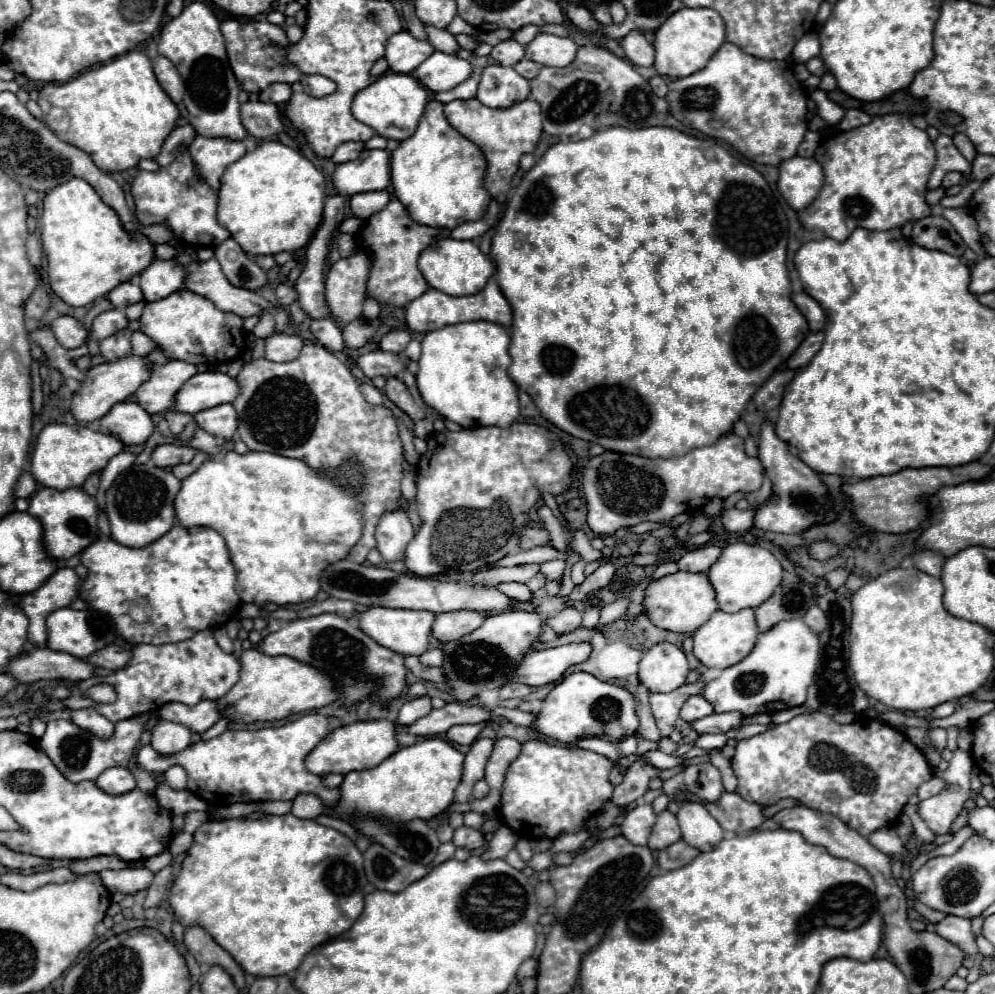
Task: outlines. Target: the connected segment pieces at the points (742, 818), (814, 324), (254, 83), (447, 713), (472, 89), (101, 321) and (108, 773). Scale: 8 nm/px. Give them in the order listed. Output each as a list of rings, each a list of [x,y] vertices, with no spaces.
[[[723,793],[719,801],[705,803],[705,807],[725,831],[735,835],[757,829],[765,821],[763,807],[745,801],[737,793]]]
[[[801,291],[801,293],[795,293],[793,295],[793,303],[807,317],[809,331],[817,333],[817,331],[823,331],[825,329],[825,311],[821,309],[821,305],[813,297],[809,297],[807,293]]]
[[[228,17],[221,23],[221,33],[225,37],[225,47],[227,47],[227,55],[229,55],[229,63],[231,69],[241,85],[243,91],[247,93],[261,93],[267,85],[281,81],[281,83],[295,83],[301,81],[305,85],[305,91],[313,97],[323,97],[335,91],[335,83],[329,81],[321,75],[303,75],[299,73],[291,63],[285,61],[285,49],[289,45],[283,27],[273,25],[269,21],[249,20]]]
[[[459,701],[445,703],[441,709],[431,709],[429,715],[421,717],[409,727],[403,727],[407,733],[427,737],[427,735],[441,735],[447,733],[453,725],[461,723],[485,723],[489,721],[491,713],[481,705],[463,705]]]
[[[469,77],[467,81],[459,83],[455,89],[449,89],[447,93],[437,93],[435,99],[441,103],[449,103],[455,99],[471,99],[471,97],[475,97],[475,93],[477,93],[477,81],[473,77]]]
[[[109,309],[101,315],[95,317],[93,325],[91,325],[91,337],[93,339],[105,339],[121,329],[127,327],[127,317],[121,309]]]
[[[111,767],[105,769],[99,777],[97,777],[97,787],[105,793],[111,795],[121,795],[127,793],[131,789],[135,789],[135,777],[127,767]]]

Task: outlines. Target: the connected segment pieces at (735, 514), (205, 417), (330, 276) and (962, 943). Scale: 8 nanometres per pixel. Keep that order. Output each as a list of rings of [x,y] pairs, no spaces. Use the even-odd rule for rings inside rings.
[[[723,509],[721,513],[721,521],[723,521],[723,529],[727,533],[747,533],[753,527],[753,509],[747,511],[739,511],[739,509]]]
[[[217,405],[203,409],[195,415],[195,421],[203,431],[227,441],[233,439],[237,431],[237,413],[233,405]]]
[[[357,251],[355,255],[333,263],[327,273],[327,303],[331,307],[331,313],[341,323],[349,323],[361,317],[369,265],[369,255],[365,251]]]
[[[947,915],[941,923],[935,925],[935,929],[943,939],[951,941],[953,945],[959,945],[959,949],[963,949],[963,953],[967,953],[967,955],[977,955],[979,953],[975,933],[971,929],[969,919]]]

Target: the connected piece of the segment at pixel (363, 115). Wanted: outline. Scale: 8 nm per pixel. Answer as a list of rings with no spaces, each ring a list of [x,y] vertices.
[[[385,73],[355,95],[351,111],[361,123],[373,127],[381,137],[403,141],[415,133],[429,97],[429,89],[425,89],[413,75]]]

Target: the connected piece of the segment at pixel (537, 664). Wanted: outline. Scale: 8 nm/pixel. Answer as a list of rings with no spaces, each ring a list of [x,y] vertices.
[[[589,641],[569,643],[545,651],[529,651],[515,671],[513,681],[539,687],[547,683],[557,683],[563,679],[565,671],[577,663],[589,659],[593,645]]]

